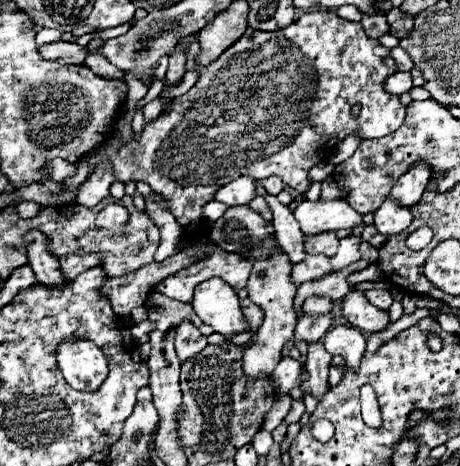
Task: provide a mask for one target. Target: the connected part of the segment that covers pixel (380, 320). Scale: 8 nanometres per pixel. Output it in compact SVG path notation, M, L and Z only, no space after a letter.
M351 290L341 300L341 312L343 312L343 318L351 326L355 326L367 334L383 330L389 322L389 314L385 310L375 308L371 302L367 302L363 290Z

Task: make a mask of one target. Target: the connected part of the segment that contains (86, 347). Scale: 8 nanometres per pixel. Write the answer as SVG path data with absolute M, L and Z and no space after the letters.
M63 340L57 348L57 364L67 384L81 392L97 390L107 378L107 358L91 340Z

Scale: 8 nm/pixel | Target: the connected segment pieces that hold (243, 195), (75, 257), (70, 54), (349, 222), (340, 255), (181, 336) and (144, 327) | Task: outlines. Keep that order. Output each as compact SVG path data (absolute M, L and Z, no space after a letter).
M239 176L215 192L215 200L223 202L227 206L249 204L249 200L253 196L255 196L255 186L253 186L253 178L249 178L249 176Z
M79 252L79 254L71 254L71 256L63 256L59 258L61 264L63 264L63 274L67 276L67 282L75 280L75 276L79 276L81 272L93 268L93 266L99 266L99 256L95 254L85 254L85 252Z
M51 42L37 48L39 56L45 60L61 62L61 64L83 64L85 50L75 42Z
M331 200L331 202L311 202L313 206L307 206L309 212L305 214L305 208L295 208L295 218L301 224L303 234L319 234L319 232L335 232L335 230L351 230L359 224L363 224L363 216L355 212L345 200Z
M347 236L341 240L339 244L339 252L335 256L331 256L331 268L333 270L341 270L353 262L357 262L361 258L359 254L359 240L355 236Z
M181 322L175 334L175 350L181 362L195 356L207 346L207 338L197 330L193 322Z
M145 320L145 322L139 322L139 324L133 324L133 326L131 326L131 336L133 336L139 344L143 344L143 342L147 342L147 340L149 340L149 336L147 336L147 334L149 334L151 330L153 330L151 322L147 322L147 320Z

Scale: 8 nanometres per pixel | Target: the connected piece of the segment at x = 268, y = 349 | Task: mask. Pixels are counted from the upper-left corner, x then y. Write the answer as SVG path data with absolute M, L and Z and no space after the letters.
M277 248L275 256L253 262L253 270L251 270L251 276L247 282L247 292L249 292L251 302L255 302L263 310L263 324L253 334L255 340L243 350L241 366L243 366L245 376L251 380L255 380L259 376L269 376L275 370L275 366L281 360L281 348L293 336L295 320L297 320L295 306L293 306L297 284L291 278L291 270L293 270L293 262L281 248Z

